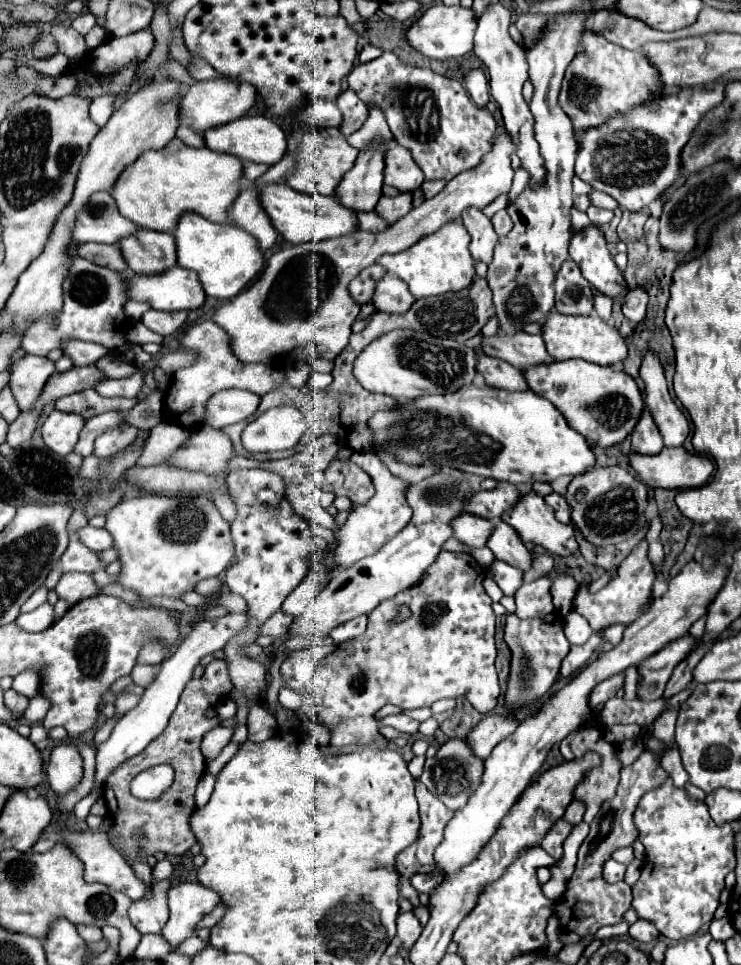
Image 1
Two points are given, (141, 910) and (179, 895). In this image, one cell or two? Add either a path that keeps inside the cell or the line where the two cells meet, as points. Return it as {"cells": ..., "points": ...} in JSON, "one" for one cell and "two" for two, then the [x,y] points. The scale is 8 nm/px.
{"cells":"two","points":[[161,934],[164,925],[166,925],[166,923],[169,921],[169,890],[176,881],[185,880]]}

